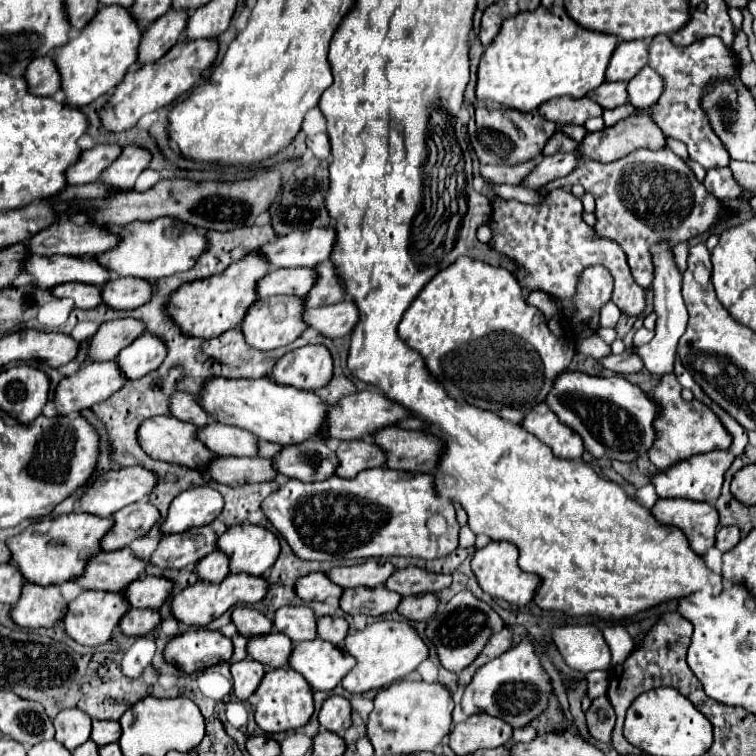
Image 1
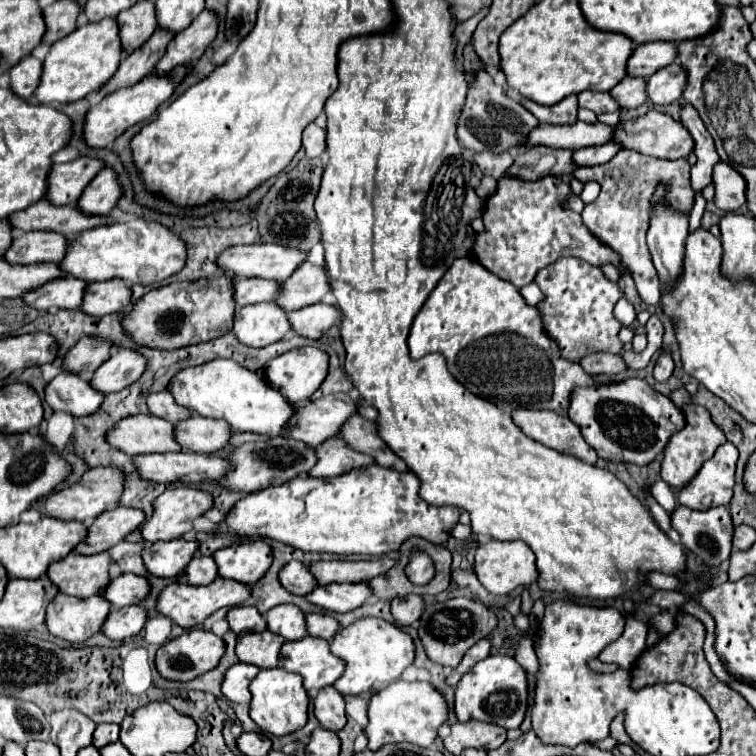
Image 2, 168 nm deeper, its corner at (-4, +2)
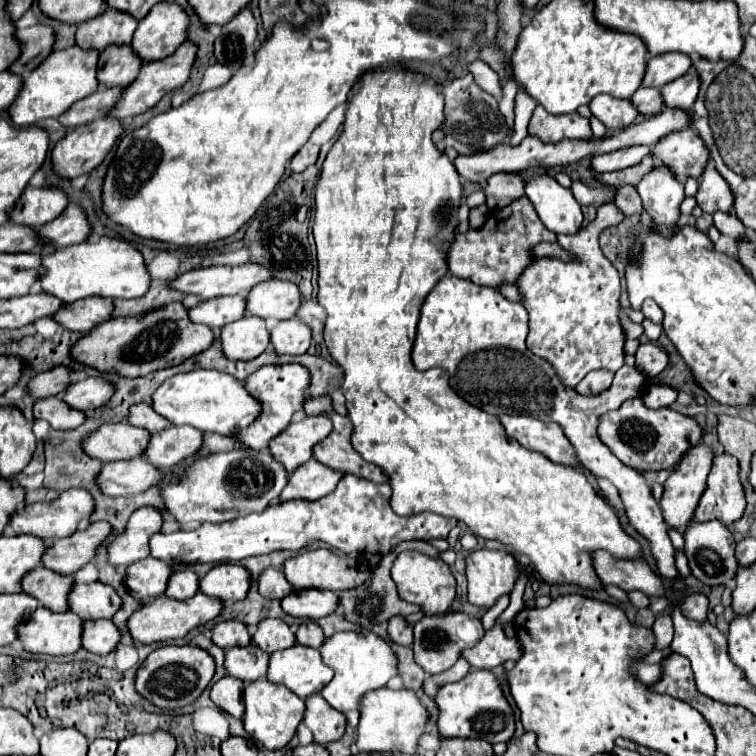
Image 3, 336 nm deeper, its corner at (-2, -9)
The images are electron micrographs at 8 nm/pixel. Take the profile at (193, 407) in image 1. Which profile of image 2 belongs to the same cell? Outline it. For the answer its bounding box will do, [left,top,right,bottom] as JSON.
[147,392,189,424]

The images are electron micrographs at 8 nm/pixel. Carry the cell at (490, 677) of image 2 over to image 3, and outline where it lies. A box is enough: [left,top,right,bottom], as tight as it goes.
[435,669,515,743]

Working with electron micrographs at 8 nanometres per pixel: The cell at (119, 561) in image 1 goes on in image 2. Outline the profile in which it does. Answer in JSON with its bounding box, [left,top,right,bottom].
[45,552,111,598]

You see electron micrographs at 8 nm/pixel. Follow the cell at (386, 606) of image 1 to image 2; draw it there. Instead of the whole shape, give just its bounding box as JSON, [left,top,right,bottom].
[305,584,371,612]

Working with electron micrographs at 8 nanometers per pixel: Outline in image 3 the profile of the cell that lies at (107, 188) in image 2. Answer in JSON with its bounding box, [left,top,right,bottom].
[39,203,91,247]

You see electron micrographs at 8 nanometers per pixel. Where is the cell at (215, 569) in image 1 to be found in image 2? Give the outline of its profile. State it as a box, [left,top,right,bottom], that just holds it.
[183,556,217,586]

